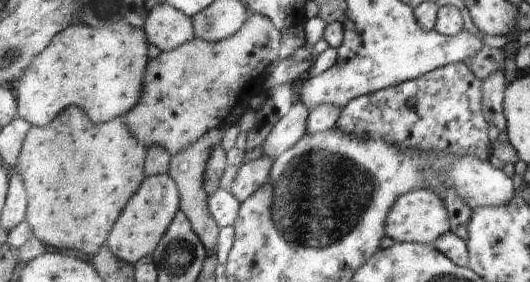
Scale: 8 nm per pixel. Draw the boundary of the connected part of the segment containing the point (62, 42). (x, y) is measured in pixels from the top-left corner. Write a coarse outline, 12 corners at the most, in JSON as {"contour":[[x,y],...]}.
{"contour":[[129,24],[61,30],[17,84],[45,127],[93,122],[143,96],[147,46]]}

